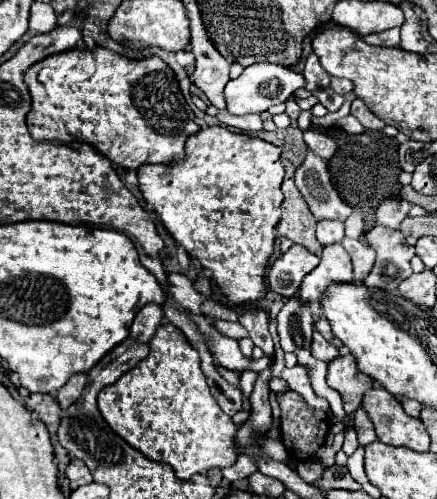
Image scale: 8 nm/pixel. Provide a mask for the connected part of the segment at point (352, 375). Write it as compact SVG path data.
M351 354L339 356L329 364L327 384L343 396L345 412L349 416L355 414L355 410L361 406L363 396L373 388L373 380L357 370L355 358Z

